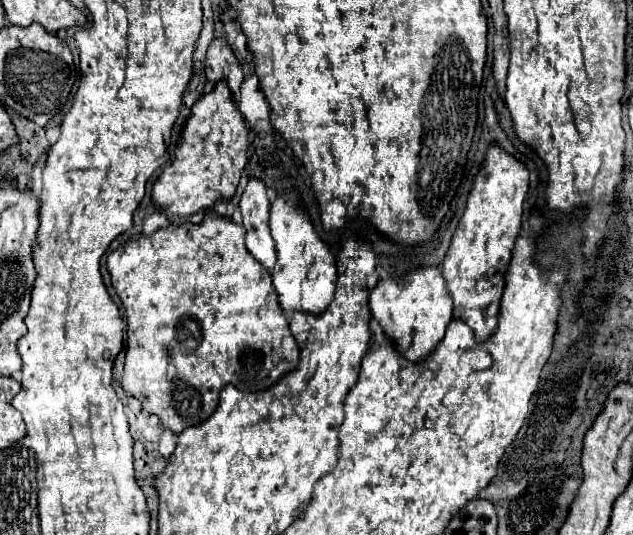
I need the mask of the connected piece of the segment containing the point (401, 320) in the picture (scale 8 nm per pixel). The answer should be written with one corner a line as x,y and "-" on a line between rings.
426,266
406,274
402,280
380,280
370,292
370,314
382,326
384,334
392,338
398,354
410,362
428,358
452,320
452,298
444,286
440,268

